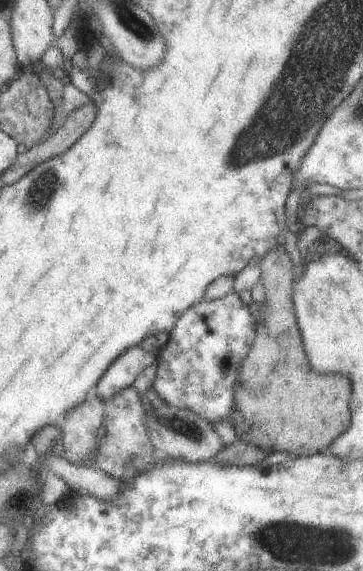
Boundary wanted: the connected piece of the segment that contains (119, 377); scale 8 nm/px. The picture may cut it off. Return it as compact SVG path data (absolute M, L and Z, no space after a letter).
M140 345L130 347L127 351L119 354L119 357L105 369L101 379L95 384L94 396L107 403L117 391L132 385L135 377L145 367L156 362L156 355L143 351Z

